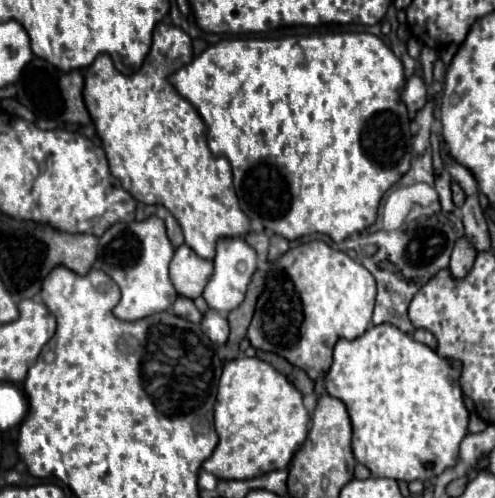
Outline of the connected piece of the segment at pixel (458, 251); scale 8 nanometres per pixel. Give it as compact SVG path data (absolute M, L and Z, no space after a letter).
M465 238L457 240L453 254L451 254L451 262L449 262L449 272L453 272L453 278L457 280L465 278L469 274L469 268L473 266L475 256L477 252L471 248L471 244Z

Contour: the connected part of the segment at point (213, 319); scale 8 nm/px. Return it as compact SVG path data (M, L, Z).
M213 310L203 312L201 328L203 328L203 332L205 332L215 344L227 342L229 326L227 326L227 318L225 318L221 312L213 312Z

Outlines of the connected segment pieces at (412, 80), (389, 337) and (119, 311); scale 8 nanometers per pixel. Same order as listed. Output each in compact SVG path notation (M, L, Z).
M413 74L405 80L405 88L401 88L401 100L407 104L411 114L415 114L417 110L421 110L425 106L427 90L425 90L423 80L417 74Z
M379 324L371 326L355 340L337 340L333 348L333 362L329 372L323 376L323 382L327 394L339 398L349 412L353 426L351 448L357 462L367 466L373 476L411 482L439 476L445 468L451 468L457 462L459 444L467 434L469 422L459 374L457 362L437 356L429 346L413 340L393 324Z
M149 216L141 222L117 222L107 228L99 238L99 256L95 266L105 270L119 286L121 300L113 308L113 314L121 320L141 320L155 312L171 308L177 292L169 280L169 262L173 258L173 246L167 238L165 224L157 216Z

